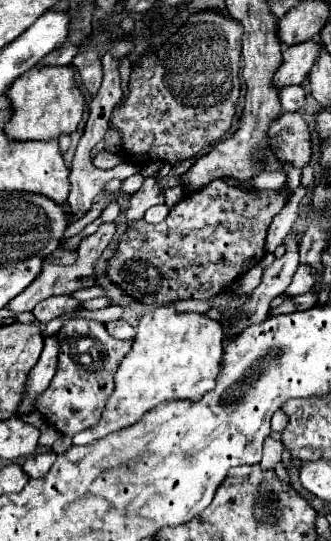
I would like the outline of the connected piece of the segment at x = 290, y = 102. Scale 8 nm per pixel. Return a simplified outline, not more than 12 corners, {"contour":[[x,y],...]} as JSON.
{"contour":[[302,85],[280,89],[284,111],[300,111],[306,103]]}

